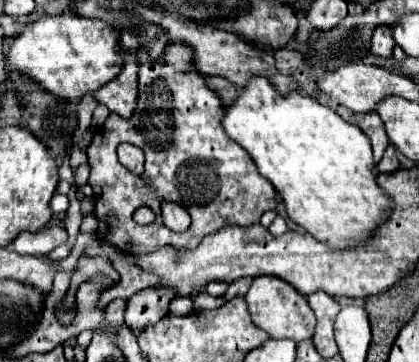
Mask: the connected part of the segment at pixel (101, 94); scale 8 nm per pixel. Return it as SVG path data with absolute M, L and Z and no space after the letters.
M124 52L124 64L120 74L106 82L106 86L94 92L94 98L104 104L110 112L116 112L124 118L130 118L136 108L138 94L138 62L134 52Z

